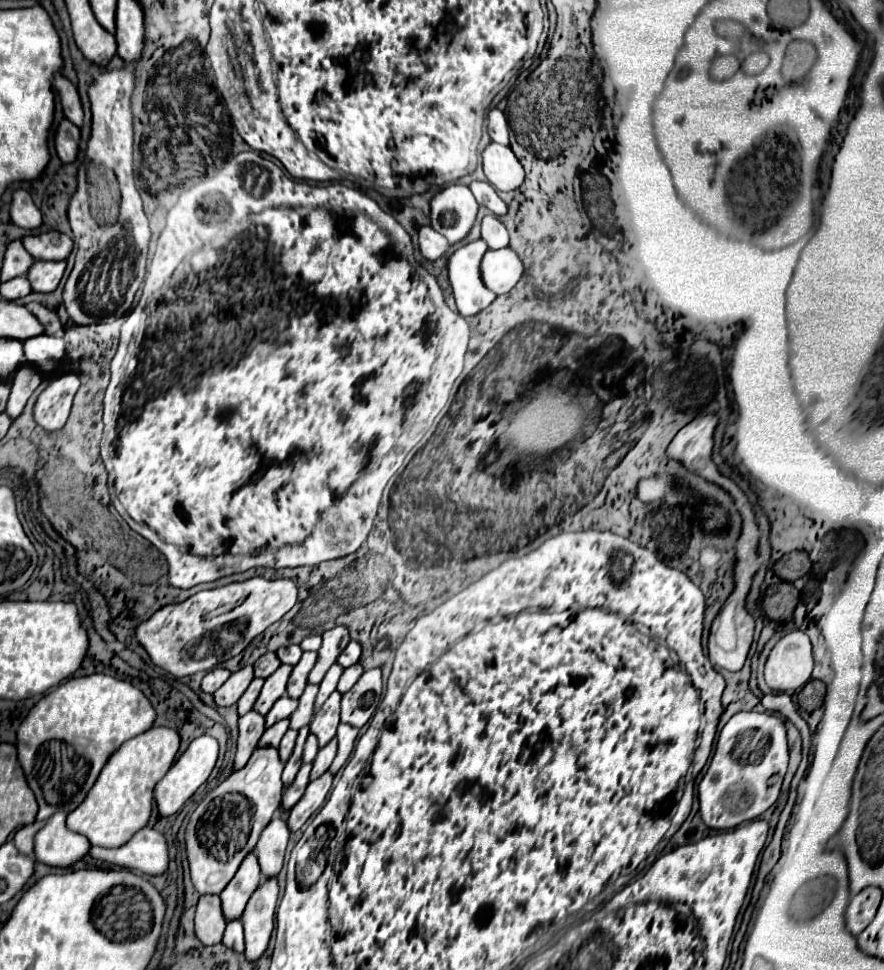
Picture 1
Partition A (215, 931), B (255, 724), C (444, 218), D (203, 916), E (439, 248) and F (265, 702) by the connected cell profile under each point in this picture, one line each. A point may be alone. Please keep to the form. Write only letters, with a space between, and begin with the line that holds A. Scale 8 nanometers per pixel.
A D
B
C
E
F

